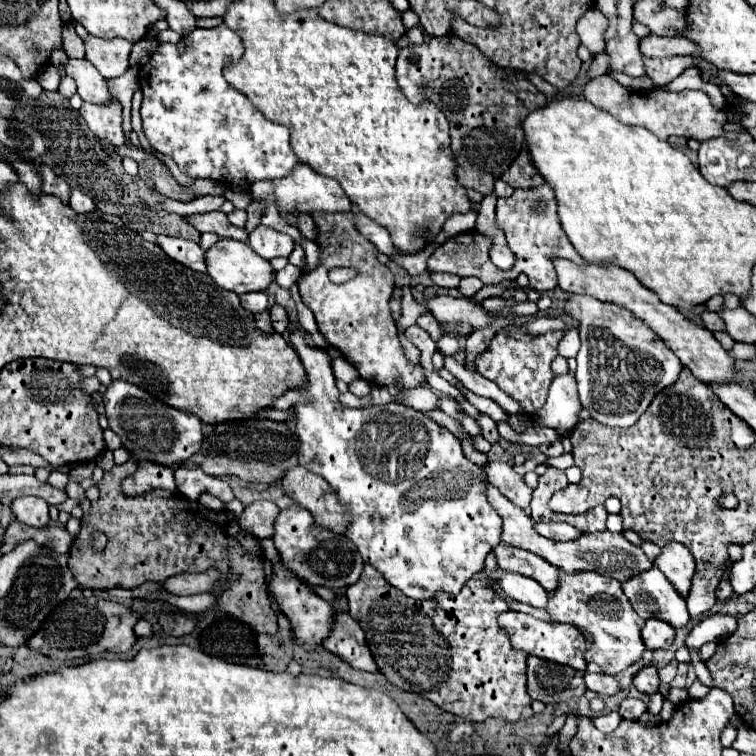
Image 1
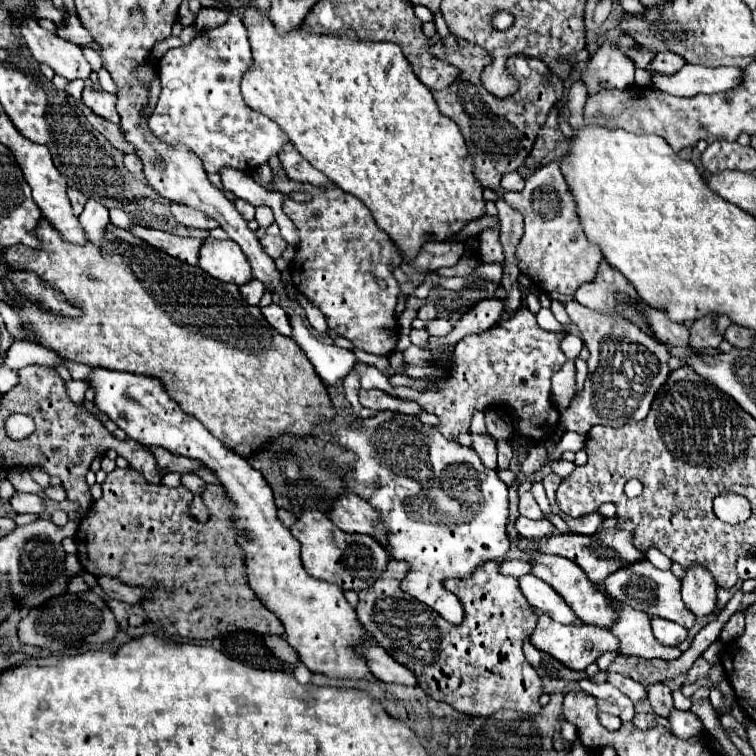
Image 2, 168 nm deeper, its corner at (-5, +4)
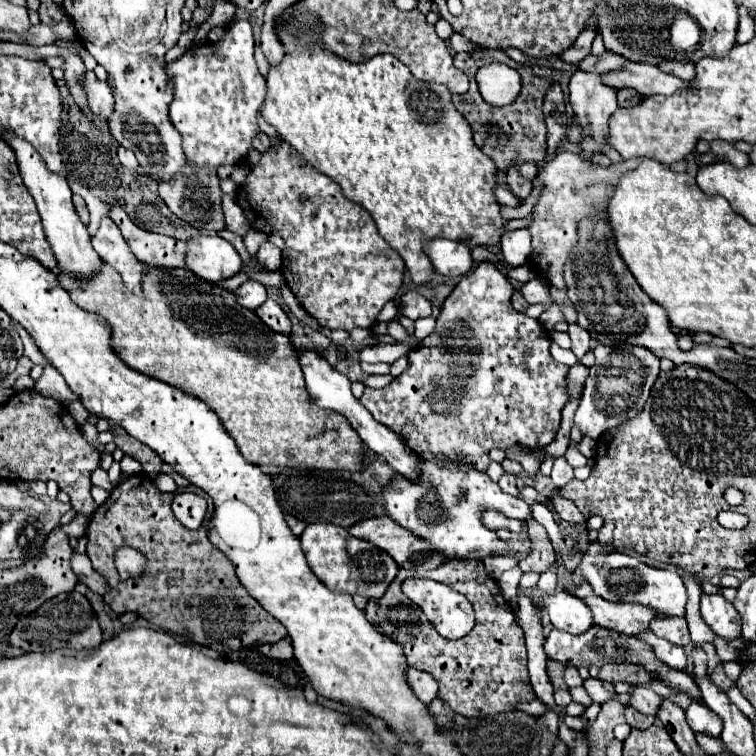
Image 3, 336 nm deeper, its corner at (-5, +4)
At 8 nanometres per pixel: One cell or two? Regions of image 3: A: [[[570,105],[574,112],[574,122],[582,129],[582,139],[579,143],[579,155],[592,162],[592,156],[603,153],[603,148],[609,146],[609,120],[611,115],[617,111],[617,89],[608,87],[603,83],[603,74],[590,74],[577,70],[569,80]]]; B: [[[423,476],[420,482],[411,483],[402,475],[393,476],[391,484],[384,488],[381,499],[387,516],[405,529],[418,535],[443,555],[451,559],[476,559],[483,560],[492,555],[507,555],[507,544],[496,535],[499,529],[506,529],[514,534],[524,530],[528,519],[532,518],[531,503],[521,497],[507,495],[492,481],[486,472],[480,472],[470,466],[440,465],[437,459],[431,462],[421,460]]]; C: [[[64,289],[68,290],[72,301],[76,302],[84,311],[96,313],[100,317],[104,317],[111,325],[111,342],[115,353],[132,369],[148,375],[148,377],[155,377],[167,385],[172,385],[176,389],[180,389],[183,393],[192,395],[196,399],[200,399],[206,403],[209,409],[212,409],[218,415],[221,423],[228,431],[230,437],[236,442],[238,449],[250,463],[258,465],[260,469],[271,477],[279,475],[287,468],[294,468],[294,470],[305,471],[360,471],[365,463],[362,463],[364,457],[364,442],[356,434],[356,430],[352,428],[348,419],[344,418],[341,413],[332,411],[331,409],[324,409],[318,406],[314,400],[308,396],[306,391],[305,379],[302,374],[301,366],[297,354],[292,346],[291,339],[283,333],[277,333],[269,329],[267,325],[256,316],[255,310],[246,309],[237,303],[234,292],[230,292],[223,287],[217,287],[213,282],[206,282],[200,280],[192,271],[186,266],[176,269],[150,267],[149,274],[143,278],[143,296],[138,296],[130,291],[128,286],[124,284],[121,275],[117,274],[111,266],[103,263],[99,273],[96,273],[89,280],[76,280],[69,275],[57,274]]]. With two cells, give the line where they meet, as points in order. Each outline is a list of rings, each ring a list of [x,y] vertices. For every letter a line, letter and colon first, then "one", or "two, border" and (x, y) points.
A: one
B: two, border (524, 524), (517, 518), (497, 510), (486, 509), (480, 514), (480, 522), (495, 532)
C: one

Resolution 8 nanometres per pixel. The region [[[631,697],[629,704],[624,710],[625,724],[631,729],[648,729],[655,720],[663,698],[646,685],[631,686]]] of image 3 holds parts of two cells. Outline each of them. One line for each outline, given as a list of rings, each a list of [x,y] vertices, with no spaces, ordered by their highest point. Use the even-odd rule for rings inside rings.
[[[646,685],[631,686],[631,697],[629,704],[636,711],[644,715],[657,716],[663,698]]]
[[[630,704],[625,705],[624,710],[625,724],[631,727],[631,729],[648,729],[655,720],[655,716],[644,715],[636,711]]]

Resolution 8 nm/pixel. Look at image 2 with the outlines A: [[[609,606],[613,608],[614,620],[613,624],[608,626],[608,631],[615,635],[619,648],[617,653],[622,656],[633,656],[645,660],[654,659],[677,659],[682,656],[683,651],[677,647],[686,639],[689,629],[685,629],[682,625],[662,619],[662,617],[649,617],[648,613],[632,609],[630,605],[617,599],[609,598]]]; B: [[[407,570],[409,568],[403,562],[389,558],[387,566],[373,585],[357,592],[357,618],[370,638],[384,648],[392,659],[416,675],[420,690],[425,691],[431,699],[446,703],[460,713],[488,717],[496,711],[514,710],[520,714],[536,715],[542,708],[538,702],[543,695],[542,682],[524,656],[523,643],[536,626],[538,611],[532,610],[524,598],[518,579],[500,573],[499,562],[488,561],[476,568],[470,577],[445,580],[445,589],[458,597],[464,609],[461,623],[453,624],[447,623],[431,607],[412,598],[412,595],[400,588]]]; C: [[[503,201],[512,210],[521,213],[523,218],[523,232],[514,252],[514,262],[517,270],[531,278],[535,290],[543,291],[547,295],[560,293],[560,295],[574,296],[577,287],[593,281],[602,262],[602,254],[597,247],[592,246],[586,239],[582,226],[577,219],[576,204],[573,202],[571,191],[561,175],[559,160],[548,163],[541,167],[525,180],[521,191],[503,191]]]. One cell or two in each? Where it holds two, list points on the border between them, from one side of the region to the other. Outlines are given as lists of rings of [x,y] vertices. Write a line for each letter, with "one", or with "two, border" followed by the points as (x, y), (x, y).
A: two, border (651, 617), (650, 627), (656, 640), (665, 645), (676, 646)
B: one
C: one

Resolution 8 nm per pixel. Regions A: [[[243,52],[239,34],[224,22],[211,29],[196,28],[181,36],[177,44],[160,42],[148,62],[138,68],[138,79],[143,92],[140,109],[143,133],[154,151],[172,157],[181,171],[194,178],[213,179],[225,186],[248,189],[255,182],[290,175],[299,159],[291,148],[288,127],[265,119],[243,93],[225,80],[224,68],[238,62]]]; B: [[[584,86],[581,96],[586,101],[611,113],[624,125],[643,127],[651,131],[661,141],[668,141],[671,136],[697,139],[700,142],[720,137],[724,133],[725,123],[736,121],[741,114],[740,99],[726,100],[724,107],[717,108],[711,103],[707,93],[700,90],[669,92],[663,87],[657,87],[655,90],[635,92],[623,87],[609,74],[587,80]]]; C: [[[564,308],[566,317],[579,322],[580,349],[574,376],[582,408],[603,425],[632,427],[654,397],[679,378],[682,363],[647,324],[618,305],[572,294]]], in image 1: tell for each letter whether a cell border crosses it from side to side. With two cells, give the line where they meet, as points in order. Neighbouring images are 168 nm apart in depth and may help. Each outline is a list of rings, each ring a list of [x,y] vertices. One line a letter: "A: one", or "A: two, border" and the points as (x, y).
A: one
B: one
C: one

